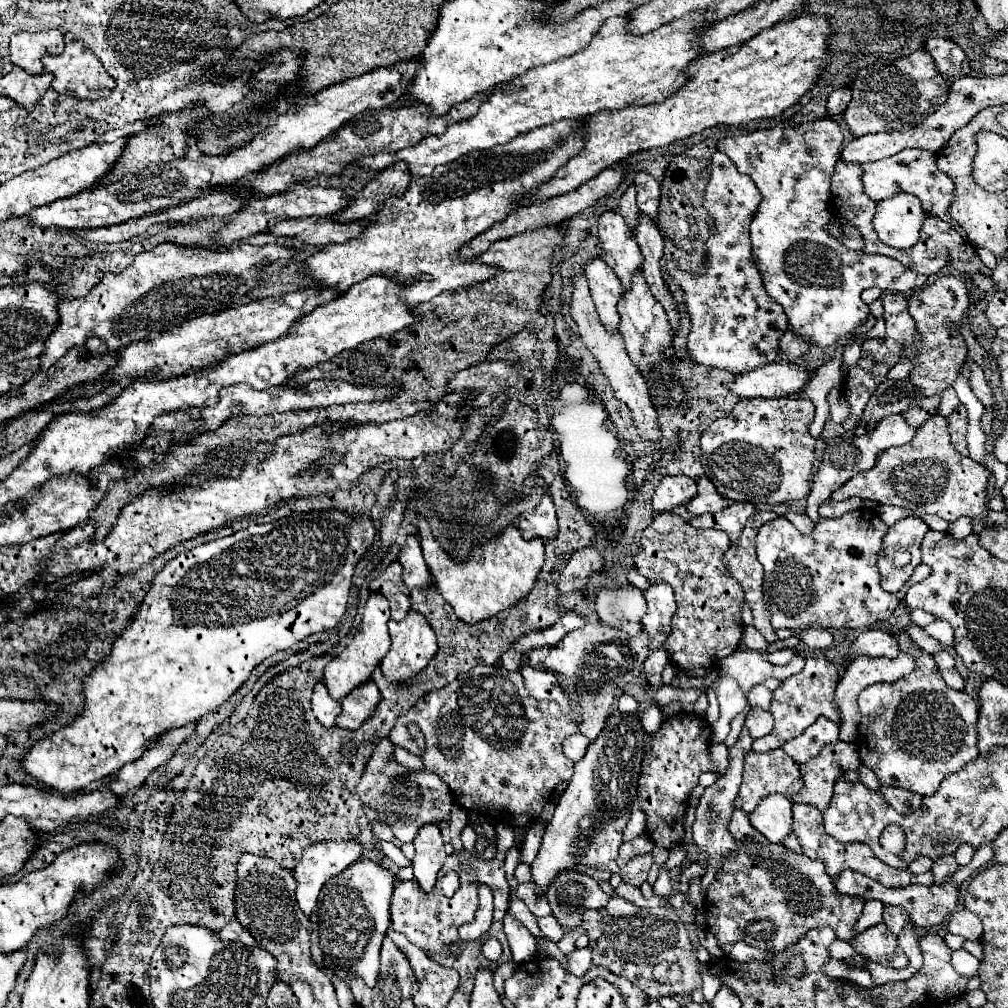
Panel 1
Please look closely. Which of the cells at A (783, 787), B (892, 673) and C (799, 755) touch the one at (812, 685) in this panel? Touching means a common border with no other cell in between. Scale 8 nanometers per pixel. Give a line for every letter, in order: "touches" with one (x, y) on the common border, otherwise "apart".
A: touches (765, 751)
B: touches (835, 698)
C: touches (810, 725)

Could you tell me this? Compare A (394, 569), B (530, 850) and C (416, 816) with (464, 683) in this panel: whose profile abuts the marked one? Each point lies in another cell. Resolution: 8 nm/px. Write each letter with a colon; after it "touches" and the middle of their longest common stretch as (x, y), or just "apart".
A: apart
B: touches (532, 822)
C: touches (443, 781)

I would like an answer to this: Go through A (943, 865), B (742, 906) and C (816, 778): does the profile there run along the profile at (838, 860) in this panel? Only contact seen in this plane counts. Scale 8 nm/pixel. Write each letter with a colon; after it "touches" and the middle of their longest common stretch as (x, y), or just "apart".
A: touches (933, 875)
B: touches (818, 860)
C: touches (809, 805)

